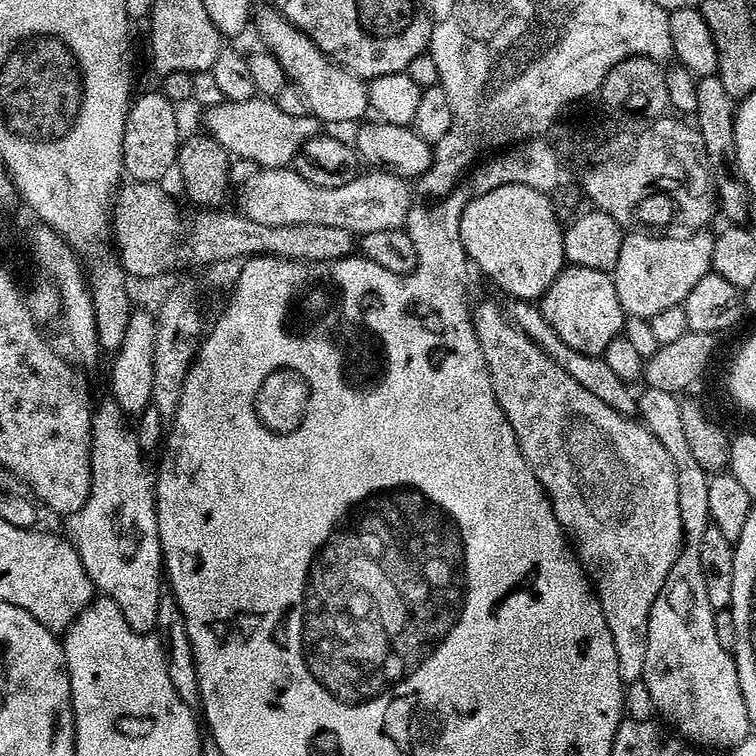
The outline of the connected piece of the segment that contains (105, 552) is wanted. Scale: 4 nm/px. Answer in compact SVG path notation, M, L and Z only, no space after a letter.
M106 398L95 405L92 413L92 485L82 510L74 520L74 543L82 558L82 566L86 566L86 574L92 579L93 589L118 602L122 616L130 622L134 631L148 634L155 629L158 618L164 551L158 534L154 476L151 471L148 473L148 464L144 461L145 449L141 448L128 420L116 399Z

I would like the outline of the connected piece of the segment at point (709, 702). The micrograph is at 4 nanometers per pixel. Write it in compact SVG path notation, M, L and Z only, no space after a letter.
M645 387L644 392L637 395L637 415L648 432L654 434L666 452L670 454L678 479L678 508L681 511L684 542L674 565L658 590L658 598L654 598L654 606L650 606L648 619L648 641L646 642L646 666L642 677L646 690L654 697L654 706L662 717L681 737L687 738L693 745L704 748L736 748L753 731L754 726L748 717L746 702L742 698L742 686L738 682L736 657L732 652L722 650L718 643L718 634L714 634L714 618L716 612L710 606L710 598L706 594L706 580L703 577L701 562L702 535L710 527L709 514L709 473L702 470L687 445L686 434L683 433L681 401L673 392L659 390L658 387Z

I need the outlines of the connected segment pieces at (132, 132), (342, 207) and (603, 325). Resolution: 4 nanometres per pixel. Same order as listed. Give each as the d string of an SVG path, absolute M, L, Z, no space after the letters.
M158 90L139 96L131 101L122 134L124 171L133 181L150 184L163 181L163 176L168 171L170 173L173 171L176 152L180 149L182 131L180 132L180 120L176 117L177 105L169 102Z
M291 167L260 168L239 192L239 211L254 222L266 222L266 226L314 222L322 226L342 226L342 230L350 230L353 234L401 227L414 203L409 181L395 176L390 170L368 170L365 176L364 173L358 174L346 182L346 186L319 188L306 182L306 178L299 176Z
M566 266L556 275L554 282L546 289L538 303L546 322L554 326L554 334L558 334L558 338L562 338L562 342L566 342L570 350L578 350L582 354L603 356L606 346L610 346L613 338L625 331L626 313L618 302L618 290L614 286L611 275L602 270Z

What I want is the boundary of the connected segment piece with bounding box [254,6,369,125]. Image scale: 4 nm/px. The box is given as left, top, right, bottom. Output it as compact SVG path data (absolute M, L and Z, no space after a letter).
M268 6L261 12L259 9L254 16L254 28L255 24L264 39L263 47L271 52L274 58L278 58L278 66L282 66L289 81L296 84L298 90L302 90L311 115L325 125L355 125L365 119L364 112L369 111L368 85L365 81L353 72L348 72L340 64L335 64L326 53L318 50L318 46L314 46L314 42L305 32L293 26L275 7Z

